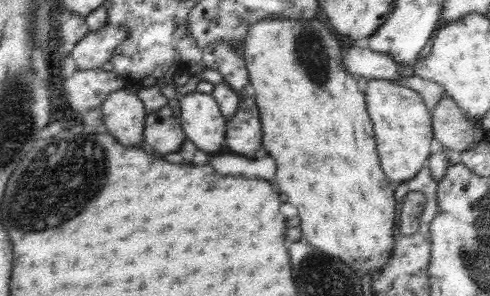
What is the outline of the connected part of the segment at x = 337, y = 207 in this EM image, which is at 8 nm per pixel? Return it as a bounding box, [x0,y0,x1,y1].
[244,20,399,280]

